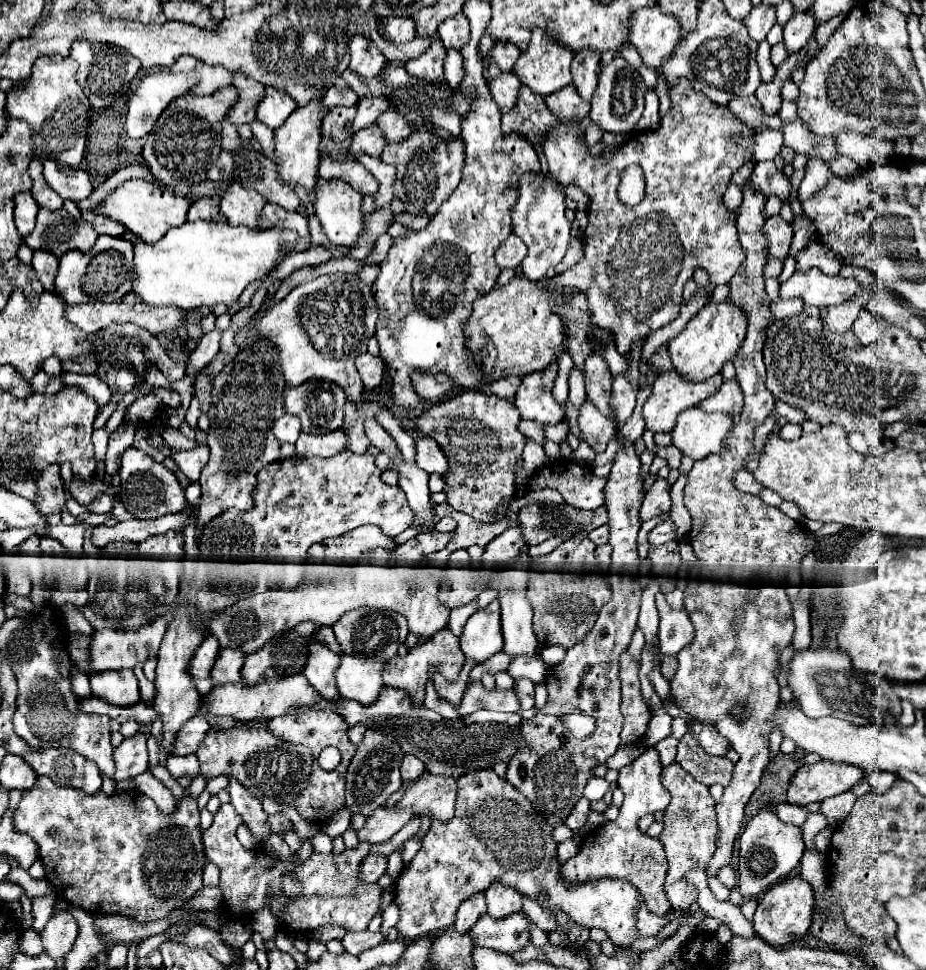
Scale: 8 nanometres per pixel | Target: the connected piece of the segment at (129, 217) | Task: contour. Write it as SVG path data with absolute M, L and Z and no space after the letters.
M132 179L132 181L120 183L114 193L110 193L100 205L94 207L94 211L114 219L116 223L122 223L128 231L132 231L142 241L156 243L158 239L162 239L162 235L166 235L170 227L178 227L186 223L186 213L190 203L192 203L190 199L176 197L152 183L146 183L142 179Z

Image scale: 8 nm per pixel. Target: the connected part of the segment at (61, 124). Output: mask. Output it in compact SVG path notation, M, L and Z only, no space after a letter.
M38 57L32 65L28 85L14 87L6 99L8 115L14 119L22 119L30 125L36 149L50 159L58 159L70 167L80 165L84 159L86 133L92 115L92 105L74 79L76 69L78 63L72 57Z

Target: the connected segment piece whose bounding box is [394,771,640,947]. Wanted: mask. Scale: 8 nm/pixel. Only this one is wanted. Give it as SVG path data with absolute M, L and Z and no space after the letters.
M472 771L472 773L468 773L468 775L462 775L462 777L458 779L456 815L454 815L454 819L450 819L448 823L440 823L440 821L434 821L434 823L432 823L428 835L426 835L424 841L422 841L420 851L416 853L416 857L410 861L410 865L406 865L406 869L404 869L404 871L400 873L400 877L396 879L396 897L394 897L394 901L396 901L398 909L400 909L400 921L398 921L398 925L396 925L400 937L404 937L404 939L416 939L416 937L420 937L420 935L424 935L424 933L430 933L430 931L436 931L436 929L448 929L448 927L452 927L452 925L454 925L454 919L456 919L456 911L458 911L458 907L460 907L460 903L462 903L464 899L468 899L468 897L474 895L474 893L486 891L492 883L498 883L498 881L502 881L502 879L506 877L506 885L514 887L516 891L520 891L522 895L526 895L526 897L530 897L530 899L534 899L534 901L538 901L542 893L548 893L548 903L550 903L552 909L570 915L570 917L574 919L574 923L578 923L578 925L582 925L582 927L588 927L588 929L592 929L592 927L604 929L604 931L608 933L608 937L612 939L612 943L616 943L616 945L620 945L620 947L626 947L626 945L630 945L634 939L638 939L638 933L636 933L636 927L634 927L634 925L636 925L636 907L638 907L638 897L640 897L638 889L636 889L634 885L630 885L628 881L622 881L622 879L594 879L594 881L586 881L586 883L578 883L578 885L576 885L576 883L568 883L568 881L562 877L562 873L560 873L560 863L558 863L558 853L556 853L556 849L558 849L558 843L552 839L552 827L534 811L532 803L530 803L520 791L516 791L516 787L512 787L508 781L502 781L494 771Z

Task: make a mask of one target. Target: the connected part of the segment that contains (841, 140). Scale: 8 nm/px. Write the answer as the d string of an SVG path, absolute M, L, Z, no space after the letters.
M850 131L838 133L836 139L836 151L840 155L846 155L854 159L860 167L876 167L886 165L894 155L894 143L884 141L872 135L858 135Z

